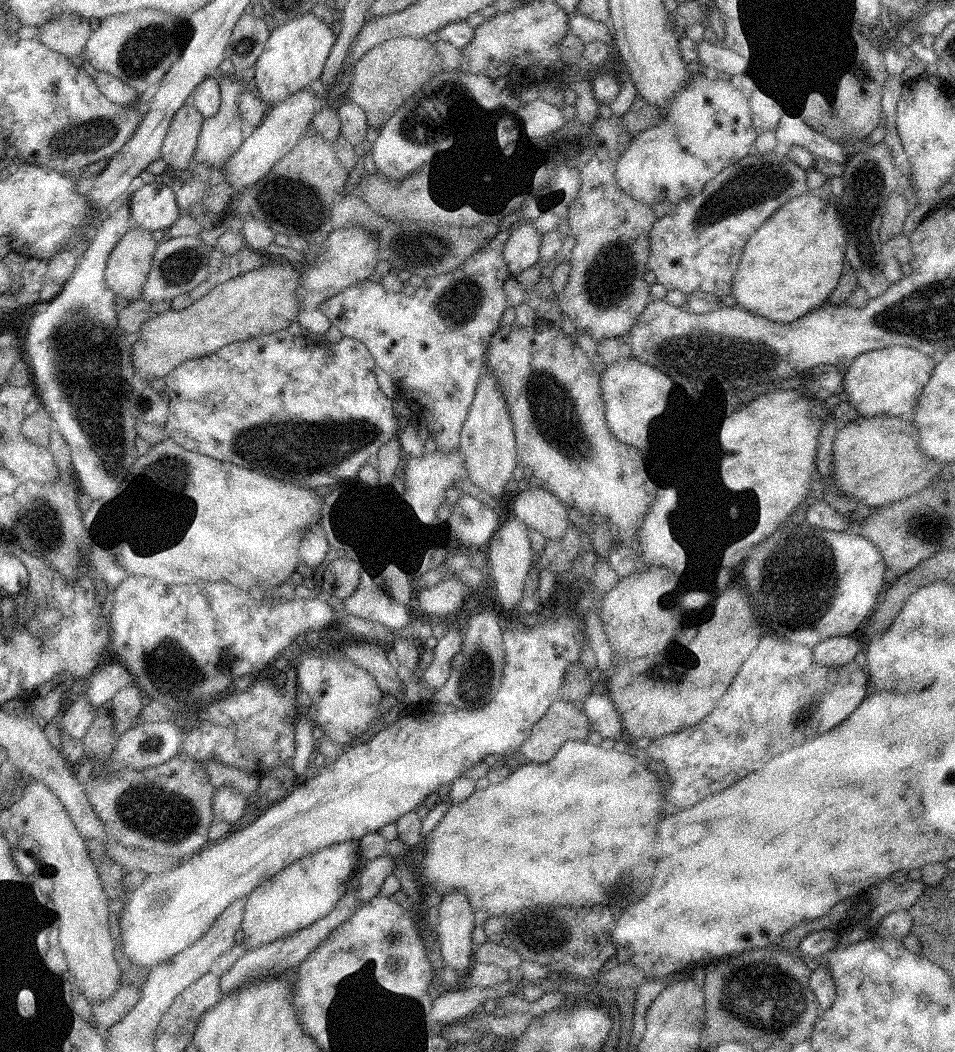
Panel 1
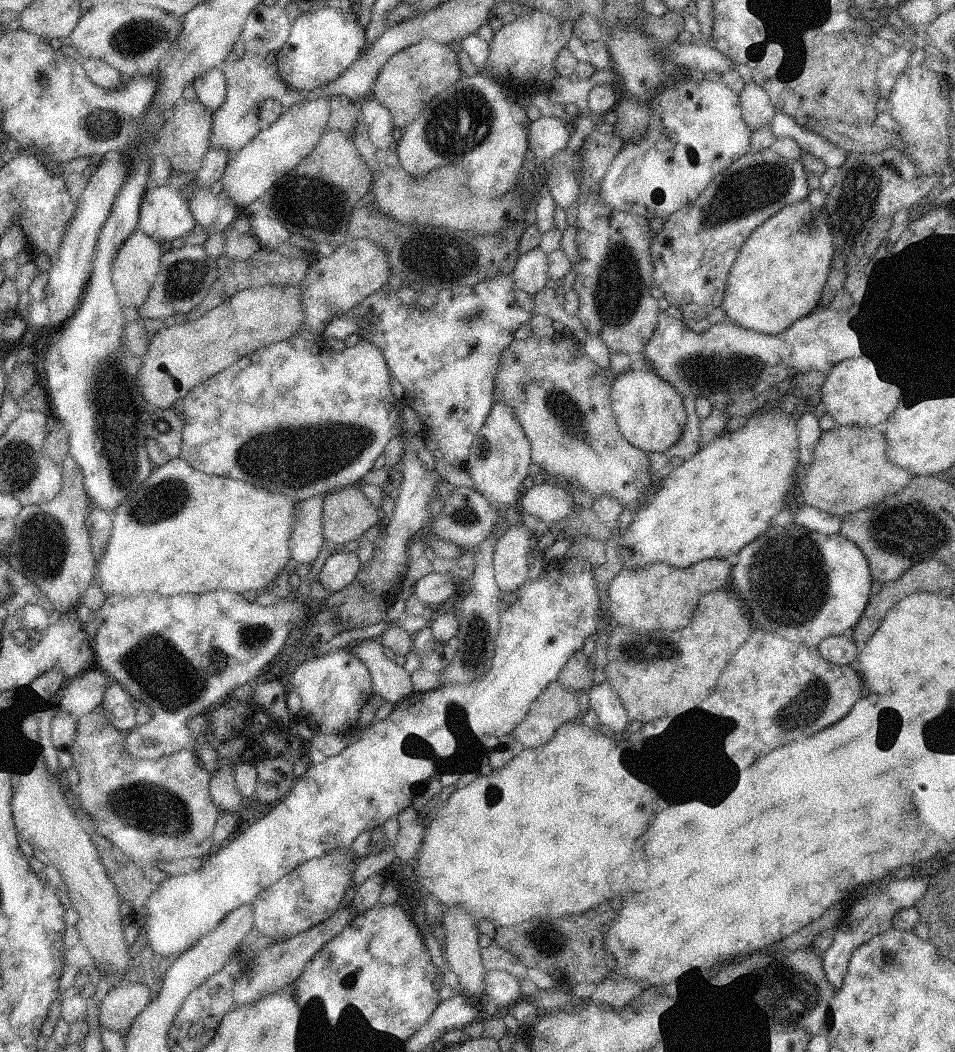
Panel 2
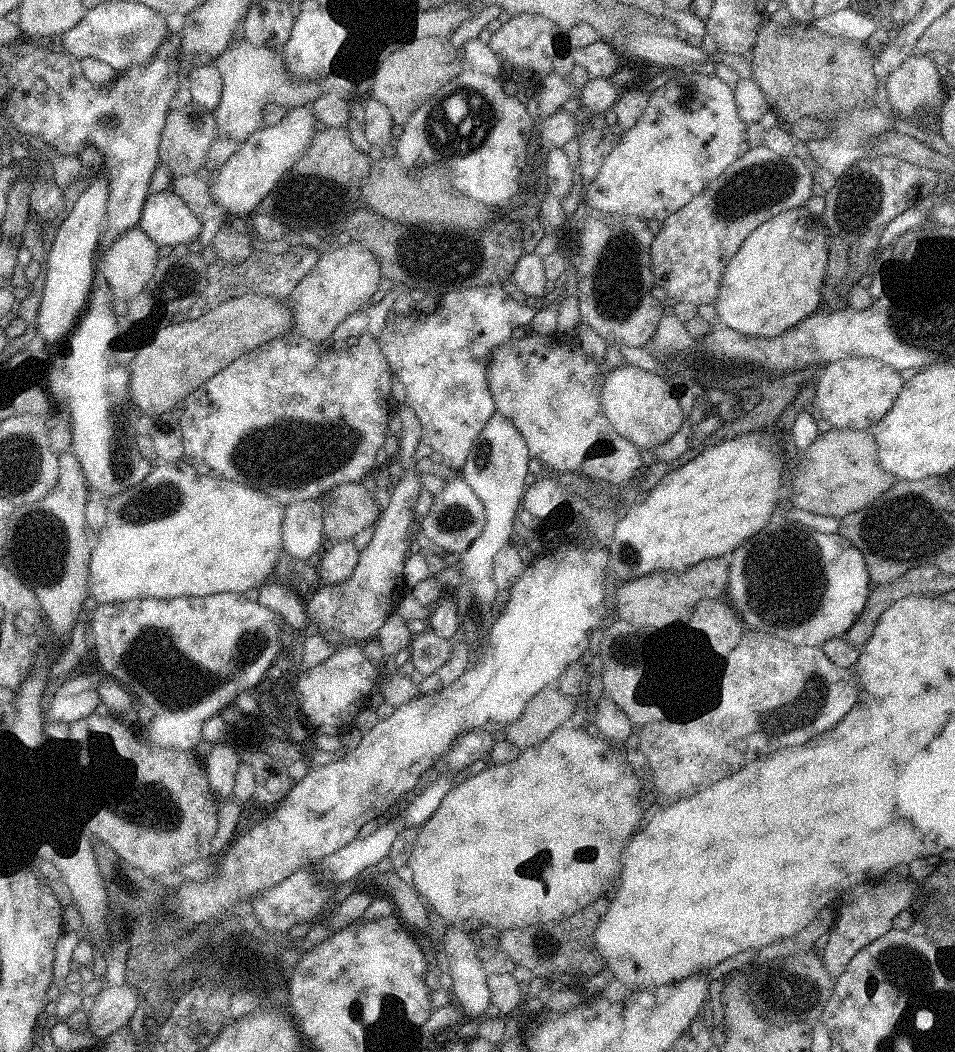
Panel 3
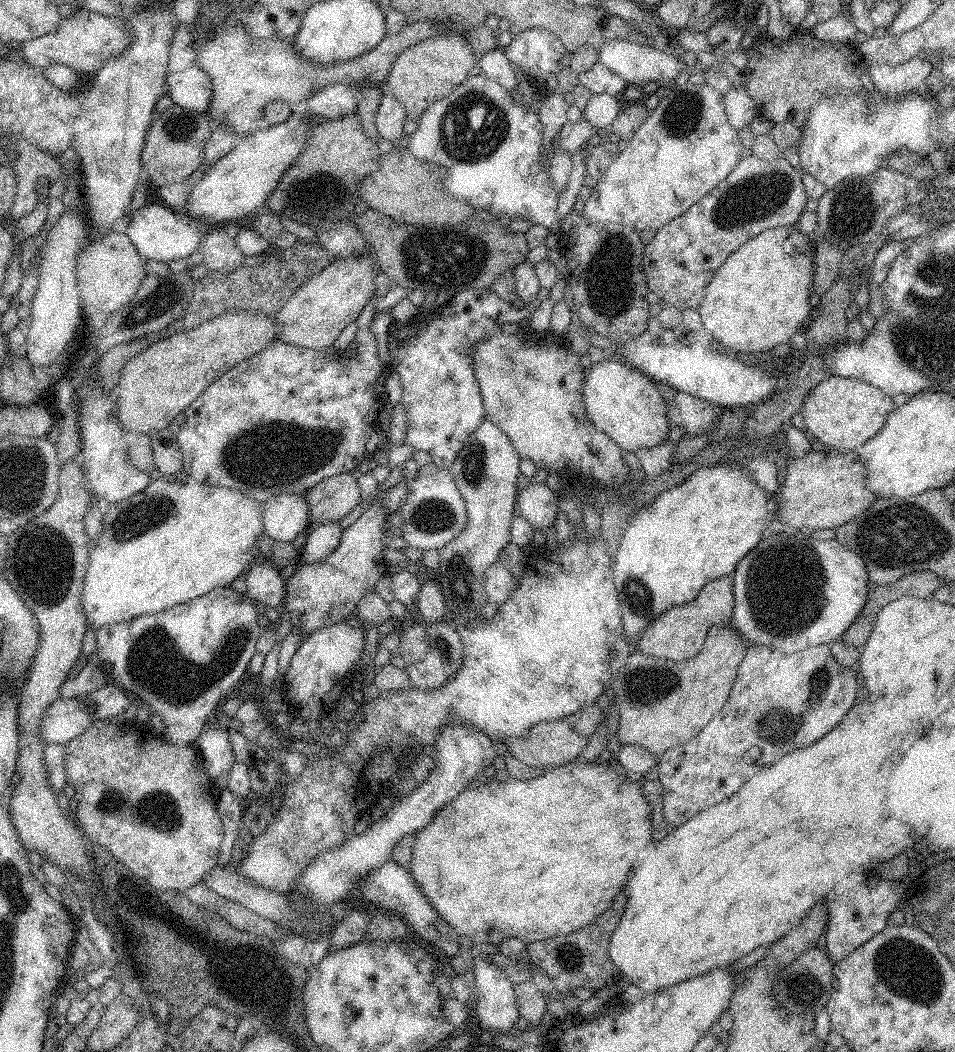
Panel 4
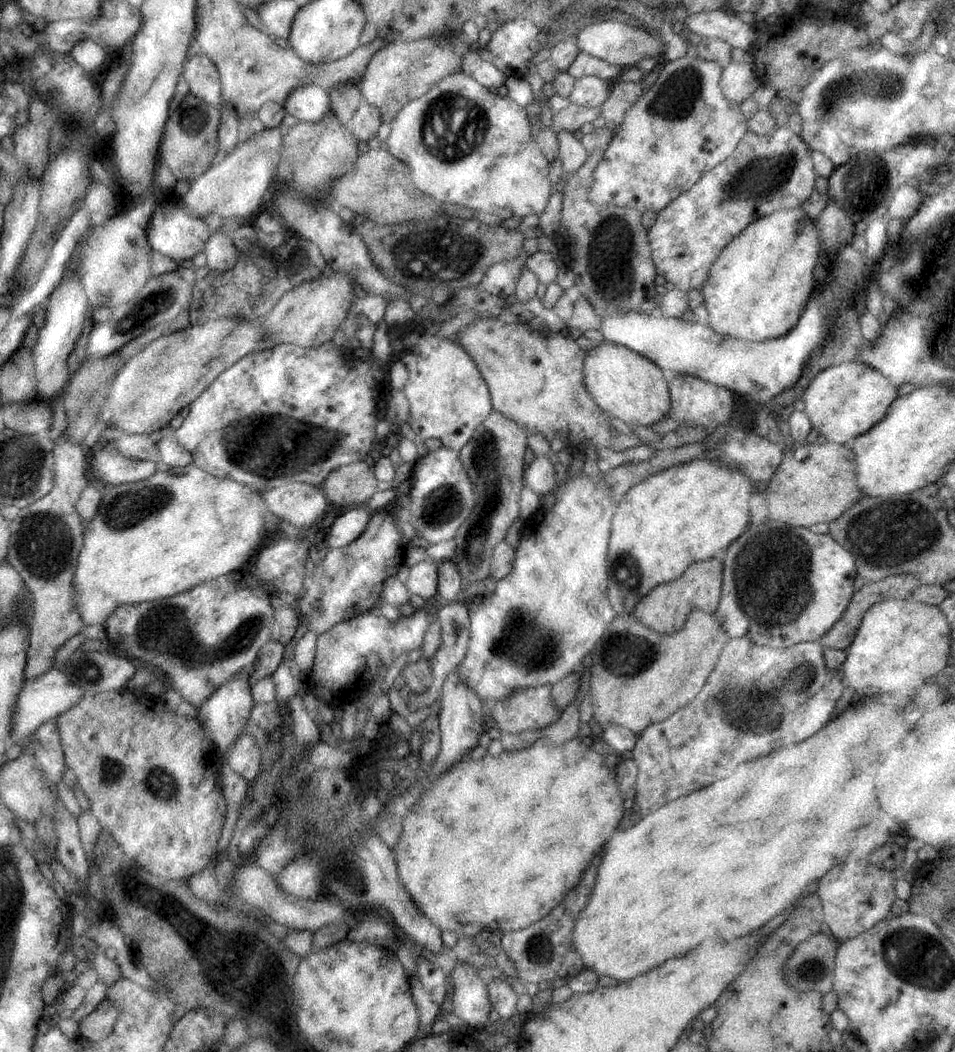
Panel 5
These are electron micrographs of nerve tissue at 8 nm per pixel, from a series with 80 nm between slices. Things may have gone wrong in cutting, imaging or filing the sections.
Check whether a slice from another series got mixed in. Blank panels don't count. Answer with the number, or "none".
none

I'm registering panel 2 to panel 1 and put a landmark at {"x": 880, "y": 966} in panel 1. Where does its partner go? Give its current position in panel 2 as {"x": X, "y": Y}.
{"x": 892, "y": 958}

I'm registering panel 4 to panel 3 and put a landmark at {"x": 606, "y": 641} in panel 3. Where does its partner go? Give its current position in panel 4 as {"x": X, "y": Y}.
{"x": 624, "y": 679}

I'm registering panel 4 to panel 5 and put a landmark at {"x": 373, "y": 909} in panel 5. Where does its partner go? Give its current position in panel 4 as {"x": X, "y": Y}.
{"x": 385, "y": 919}

